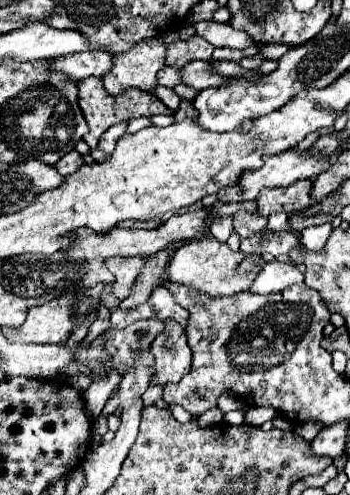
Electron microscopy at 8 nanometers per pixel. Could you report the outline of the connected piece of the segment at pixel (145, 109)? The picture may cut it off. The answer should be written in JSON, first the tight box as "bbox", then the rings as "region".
{"bbox":[78,79,172,149],"region":[[[84,79],[84,81],[78,81],[78,101],[80,101],[80,109],[90,125],[90,133],[84,135],[84,141],[88,143],[90,149],[96,149],[98,147],[98,141],[100,141],[100,135],[110,129],[112,125],[116,123],[122,123],[122,121],[130,121],[130,119],[136,119],[136,117],[152,117],[156,113],[164,113],[164,115],[170,115],[172,111],[154,95],[154,93],[144,93],[144,91],[128,91],[126,95],[120,95],[120,97],[114,97],[110,93],[106,93],[104,85],[102,85],[102,79]]]}

